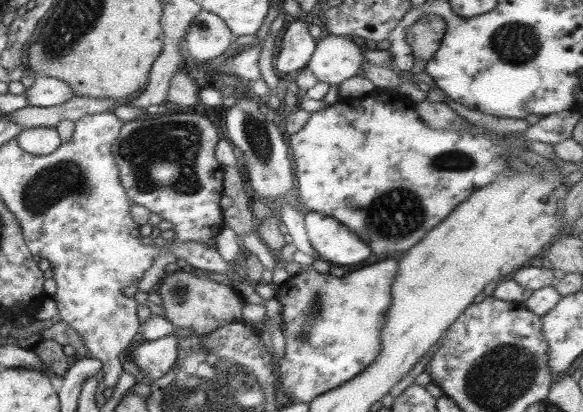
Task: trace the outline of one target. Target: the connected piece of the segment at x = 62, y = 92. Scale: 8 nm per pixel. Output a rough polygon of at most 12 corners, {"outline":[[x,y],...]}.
{"outline":[[28,72],[28,105],[60,105],[75,96],[63,80]]}

